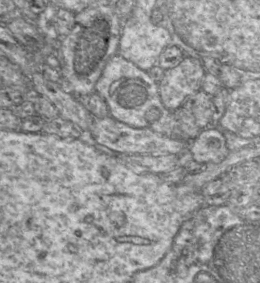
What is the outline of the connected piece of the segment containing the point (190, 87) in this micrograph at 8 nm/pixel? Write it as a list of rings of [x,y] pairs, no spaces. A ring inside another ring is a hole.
[[[184,57],[174,68],[165,70],[159,82],[161,101],[171,111],[180,108],[184,101],[202,89],[206,71],[199,59]]]

